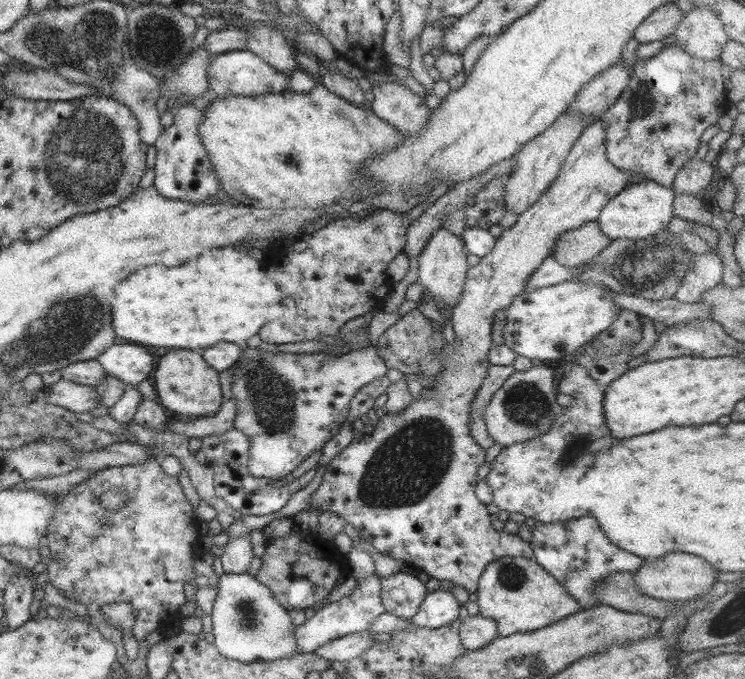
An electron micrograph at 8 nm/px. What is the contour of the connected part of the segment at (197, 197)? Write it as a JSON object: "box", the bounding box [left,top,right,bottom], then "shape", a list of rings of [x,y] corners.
{"box":[153,102,220,204],"shape":[[[178,102],[173,112],[176,112],[176,115],[172,125],[163,130],[153,144],[156,149],[153,187],[163,197],[202,204],[206,202],[208,196],[220,190],[216,173],[200,139],[199,124],[203,119],[203,111],[195,105]]]}

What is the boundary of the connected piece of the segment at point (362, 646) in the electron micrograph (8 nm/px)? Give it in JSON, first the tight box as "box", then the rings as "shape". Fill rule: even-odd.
{"box":[315,631,375,662],"shape":[[[362,631],[354,634],[347,634],[320,646],[315,653],[330,662],[352,661],[358,658],[363,652],[366,652],[375,642],[373,632]]]}

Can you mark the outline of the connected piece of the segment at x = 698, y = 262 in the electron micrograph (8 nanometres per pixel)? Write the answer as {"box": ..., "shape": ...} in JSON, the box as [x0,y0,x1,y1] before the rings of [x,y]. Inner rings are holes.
{"box":[673,251,723,302],"shape":[[[715,251],[694,255],[683,281],[673,296],[682,302],[700,302],[706,289],[720,285],[723,279],[723,262]]]}

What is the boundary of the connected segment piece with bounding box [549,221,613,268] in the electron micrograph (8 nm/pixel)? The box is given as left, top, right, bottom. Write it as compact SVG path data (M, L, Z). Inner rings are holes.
M597 221L584 223L574 230L567 230L561 237L549 256L553 256L566 268L590 264L613 241L602 232Z

